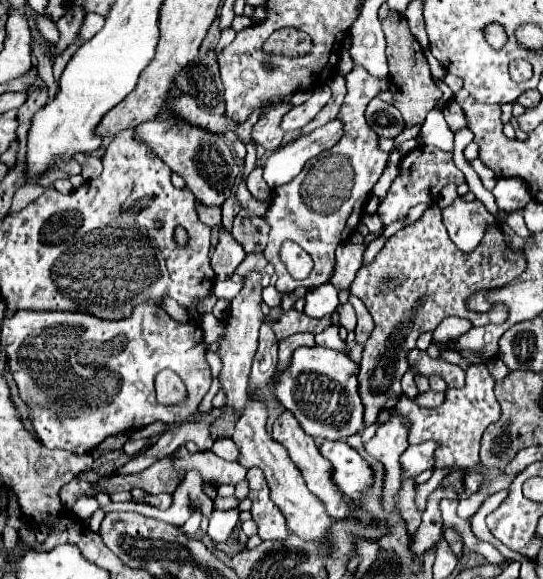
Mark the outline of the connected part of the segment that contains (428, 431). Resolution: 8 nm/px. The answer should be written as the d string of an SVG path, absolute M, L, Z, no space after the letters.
M471 364L467 370L467 384L457 390L449 388L445 394L445 402L437 408L419 408L413 400L403 396L393 408L383 408L377 418L377 426L385 424L385 420L393 416L401 416L409 422L409 444L421 444L433 440L439 444L435 452L433 468L463 468L473 470L479 464L479 440L485 428L499 420L501 408L493 394L493 378L485 364Z

